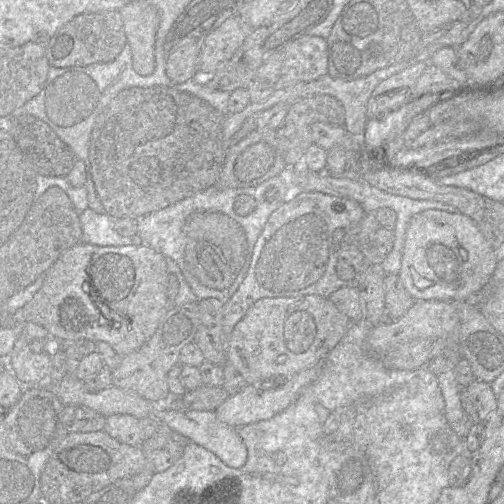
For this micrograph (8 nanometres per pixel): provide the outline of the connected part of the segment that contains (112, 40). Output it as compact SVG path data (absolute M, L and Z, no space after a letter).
M120 11L83 13L63 25L45 43L48 64L56 68L85 67L114 61L127 44Z

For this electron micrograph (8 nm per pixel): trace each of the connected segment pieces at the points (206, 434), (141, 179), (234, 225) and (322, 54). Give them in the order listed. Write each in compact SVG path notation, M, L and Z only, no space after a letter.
M153 402L152 406L153 417L161 425L168 426L171 431L176 431L188 437L191 442L212 451L228 466L239 468L245 465L247 448L238 430L221 422L215 411L188 411L178 409L177 406L171 406L168 402Z
M174 86L130 87L119 92L97 118L97 122L92 130L89 145L88 161L90 172L92 174L97 196L105 209L105 214L114 220L139 219L215 185L226 157L226 149L223 144L223 124L225 118L226 116L221 114L205 100L189 93L179 91Z
M213 212L189 215L183 225L184 254L190 272L205 286L227 290L245 263L248 252L243 228L232 218Z
M304 34L284 46L284 64L275 88L308 82L326 75L328 71L327 41Z

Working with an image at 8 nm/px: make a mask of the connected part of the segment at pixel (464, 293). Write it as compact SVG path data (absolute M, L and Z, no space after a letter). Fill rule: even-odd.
M431 209L431 210L425 210L423 212L420 212L416 215L414 215L412 217L412 219L410 220L409 224L408 224L408 228L407 228L407 232L406 232L406 240L405 240L405 245L404 245L404 251L402 254L402 261L401 261L401 269L399 272L399 277L401 279L401 282L404 286L404 288L407 290L407 292L416 300L416 301L426 301L426 300L438 300L438 301L465 301L467 298L469 298L470 296L472 296L473 294L477 293L478 291L481 290L481 288L483 288L490 280L490 278L492 277L494 270L496 268L498 262L498 253L497 251L495 251L495 249L492 247L492 245L487 241L487 239L484 237L483 233L481 232L478 223L476 223L473 219L471 219L470 217L462 214L462 213L449 213L447 211L442 211L442 210L437 210L437 209ZM415 272L417 273L419 276L427 279L419 279L419 281L417 281L417 283L415 284L413 281L413 277L412 277L412 273Z

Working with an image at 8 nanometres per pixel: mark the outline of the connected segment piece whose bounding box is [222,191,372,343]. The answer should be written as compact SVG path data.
M303 191L282 204L269 217L251 252L246 276L235 293L223 306L222 341L227 342L235 325L259 299L319 295L329 297L344 287L358 287L362 275L372 266L356 246L340 249L346 231L358 225L366 212L354 200L330 196L319 192Z

